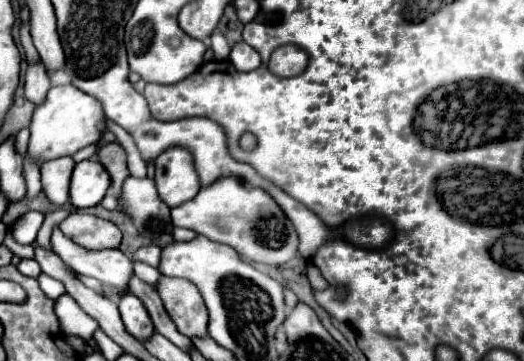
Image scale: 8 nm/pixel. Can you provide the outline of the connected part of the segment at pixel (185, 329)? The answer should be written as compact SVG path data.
M162 277L158 293L170 319L182 335L190 339L208 337L208 309L194 283L186 279Z

